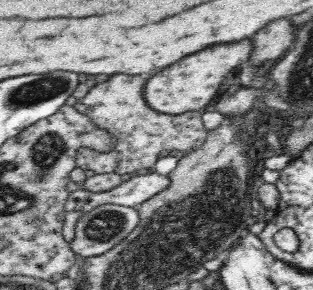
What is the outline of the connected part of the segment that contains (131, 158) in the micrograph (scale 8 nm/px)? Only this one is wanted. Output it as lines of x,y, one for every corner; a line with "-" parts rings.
110,75
104,83
98,83
90,89
90,93
79,99
74,107
83,114
92,118
92,122
104,130
114,134
116,145
108,153
100,153
93,149
82,147
76,154
77,167
85,171
94,171
96,174
114,173
117,175
152,171
158,155
162,151
196,150
207,138
208,129
202,121
203,111
187,111
183,114
165,114
152,111
144,99
146,77
140,75

